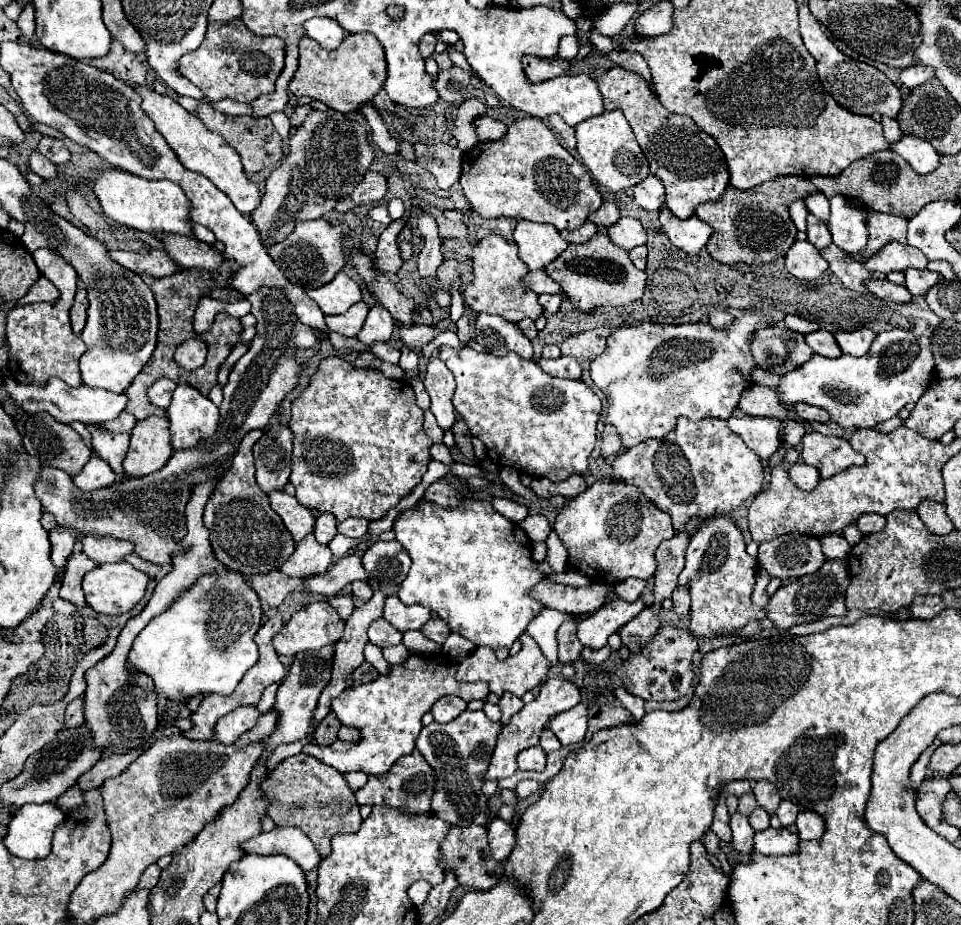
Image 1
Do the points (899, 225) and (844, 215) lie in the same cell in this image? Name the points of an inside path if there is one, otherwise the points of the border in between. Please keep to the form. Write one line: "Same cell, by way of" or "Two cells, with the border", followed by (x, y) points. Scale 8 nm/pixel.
Two cells, with the border (846, 253), (854, 254), (855, 252), (860, 252), (867, 245), (868, 232), (865, 224), (865, 211)

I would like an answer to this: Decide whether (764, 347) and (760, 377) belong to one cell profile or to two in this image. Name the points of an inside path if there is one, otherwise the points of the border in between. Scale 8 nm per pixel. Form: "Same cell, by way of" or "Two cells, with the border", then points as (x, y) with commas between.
Two cells, with the border (758, 366), (763, 368), (763, 370), (769, 370), (769, 372), (773, 372), (782, 377)

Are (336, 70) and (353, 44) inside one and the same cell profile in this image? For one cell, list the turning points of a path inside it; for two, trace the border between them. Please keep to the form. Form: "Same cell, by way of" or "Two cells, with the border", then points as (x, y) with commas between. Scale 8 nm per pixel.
Same cell, by way of (346, 56)

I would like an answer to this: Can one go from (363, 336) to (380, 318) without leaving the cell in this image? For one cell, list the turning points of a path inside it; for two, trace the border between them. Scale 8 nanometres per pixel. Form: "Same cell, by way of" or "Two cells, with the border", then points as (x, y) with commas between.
Same cell, by way of (375, 330)

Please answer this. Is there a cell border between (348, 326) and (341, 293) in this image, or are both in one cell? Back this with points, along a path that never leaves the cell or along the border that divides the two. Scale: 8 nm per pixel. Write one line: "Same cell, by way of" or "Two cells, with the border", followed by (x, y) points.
Two cells, with the border (324, 315), (345, 314), (345, 312), (347, 312), (347, 310), (349, 310), (349, 308), (353, 306), (353, 304), (362, 301)

